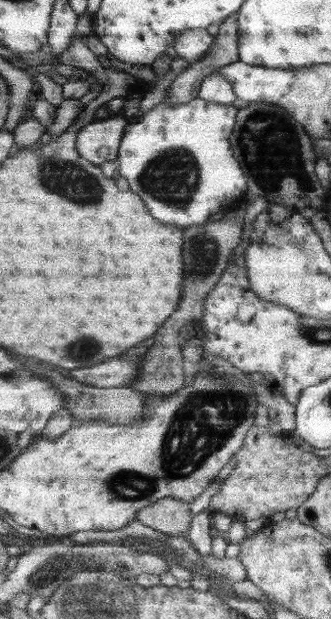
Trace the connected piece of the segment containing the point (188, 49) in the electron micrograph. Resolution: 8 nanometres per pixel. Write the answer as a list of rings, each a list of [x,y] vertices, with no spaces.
[[[190,29],[179,36],[175,49],[179,56],[194,64],[201,62],[216,43],[216,36],[211,35],[207,29]]]

